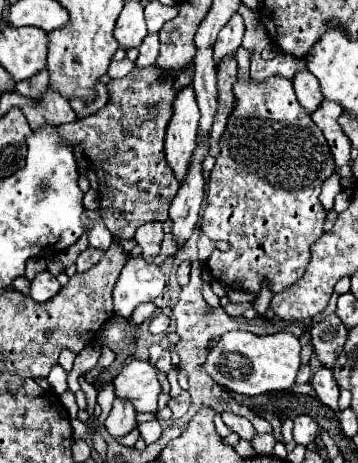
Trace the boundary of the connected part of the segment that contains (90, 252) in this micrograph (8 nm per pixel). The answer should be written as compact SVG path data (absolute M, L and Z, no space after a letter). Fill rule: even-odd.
M88 247L86 251L82 251L76 259L76 269L78 271L88 271L96 261L100 261L100 257L104 255L104 251L100 249L94 249L94 247Z

